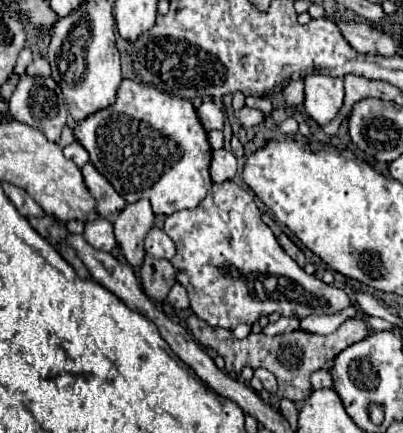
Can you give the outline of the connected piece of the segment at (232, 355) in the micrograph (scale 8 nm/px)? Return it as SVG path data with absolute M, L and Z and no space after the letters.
M189 315L187 317L187 327L191 331L191 335L197 339L197 343L201 347L209 347L215 349L223 359L225 359L225 371L227 373L239 373L245 365L249 365L251 369L267 369L277 377L279 383L279 399L289 399L293 403L305 401L313 387L311 387L311 375L321 369L323 365L327 365L331 359L335 359L343 349L347 349L349 345L363 341L369 335L367 323L359 317L347 319L335 333L331 335L313 335L307 331L291 331L291 333L281 333L281 335L265 335L265 333L251 333L245 339L237 339L231 331L227 329L215 329L211 325L207 325L203 319L199 319L197 315Z

